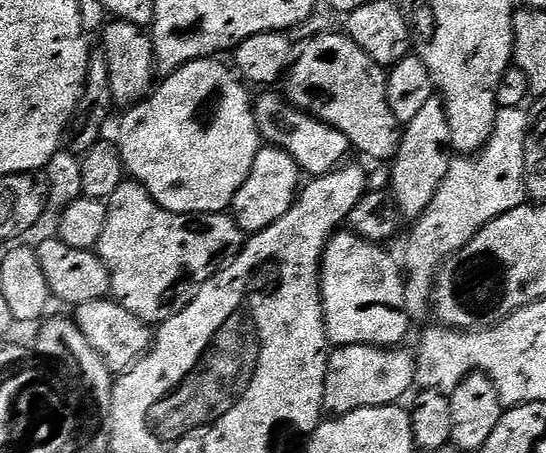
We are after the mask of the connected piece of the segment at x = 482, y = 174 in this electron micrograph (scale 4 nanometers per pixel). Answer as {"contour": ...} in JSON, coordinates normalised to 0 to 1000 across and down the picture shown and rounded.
{"contour":[[[954,236],[912,243],[907,285],[892,320],[870,342],[824,349],[819,391],[797,426],[789,453],[755,494],[756,512],[742,536],[742,662],[751,706],[789,695],[789,636],[810,581],[844,554],[907,479],[963,446],[958,329],[969,283],[967,252]]]}

